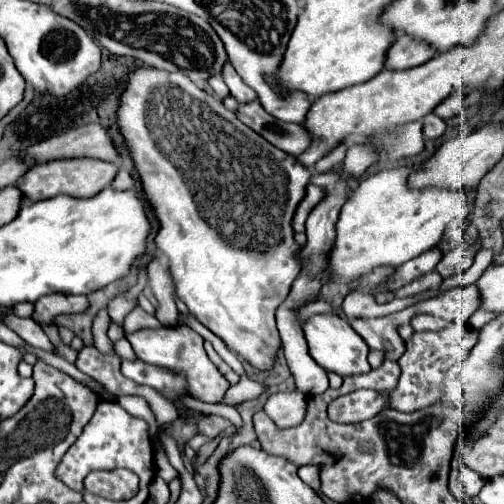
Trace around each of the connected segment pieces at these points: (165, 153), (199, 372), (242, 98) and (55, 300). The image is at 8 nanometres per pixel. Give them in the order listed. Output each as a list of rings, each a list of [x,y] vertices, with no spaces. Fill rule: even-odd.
[[[140,66],[136,70],[132,70],[128,74],[126,86],[120,94],[118,100],[118,108],[116,108],[116,126],[124,138],[124,144],[130,152],[130,158],[134,162],[134,168],[140,176],[142,182],[142,190],[144,190],[144,198],[150,202],[150,206],[154,208],[154,214],[158,218],[160,230],[154,238],[156,246],[170,258],[170,276],[174,278],[176,284],[176,294],[178,298],[188,306],[188,310],[208,328],[212,330],[218,338],[222,338],[226,342],[226,346],[238,354],[240,358],[244,358],[246,362],[250,362],[252,366],[260,368],[260,370],[268,370],[272,368],[276,350],[280,346],[280,336],[276,330],[276,308],[286,300],[290,286],[294,282],[294,278],[300,274],[300,266],[296,266],[296,258],[292,258],[292,250],[298,250],[300,246],[294,242],[294,232],[290,226],[290,220],[294,216],[294,210],[298,206],[298,202],[304,198],[306,192],[306,184],[310,182],[310,170],[306,170],[304,166],[300,166],[300,162],[296,162],[294,156],[274,148],[270,142],[266,142],[264,138],[260,138],[254,130],[250,130],[248,126],[244,126],[234,112],[226,110],[222,100],[216,100],[214,96],[210,96],[208,92],[200,90],[186,74],[180,72],[166,72],[166,70],[158,70],[152,66]],[[186,112],[188,118],[196,118],[196,122],[192,124],[190,120],[186,120]]]
[[[176,326],[176,328],[158,328],[158,330],[136,330],[126,336],[126,340],[132,344],[136,356],[148,364],[164,366],[174,372],[180,372],[186,378],[188,390],[194,398],[202,402],[222,402],[226,390],[230,388],[228,380],[218,372],[218,368],[210,362],[206,350],[204,350],[204,340],[198,336],[192,328],[188,326]]]
[[[230,62],[224,64],[224,68],[222,68],[222,78],[224,78],[226,86],[230,88],[230,94],[232,94],[240,104],[252,102],[252,100],[256,98],[256,92],[254,92],[250,86],[244,84],[244,80],[236,74],[236,70],[234,70],[234,66],[232,66]]]
[[[48,294],[48,296],[42,296],[42,298],[34,304],[32,320],[38,322],[40,326],[44,326],[44,324],[54,326],[54,320],[56,320],[60,314],[82,312],[82,310],[86,310],[86,306],[88,306],[86,296]]]

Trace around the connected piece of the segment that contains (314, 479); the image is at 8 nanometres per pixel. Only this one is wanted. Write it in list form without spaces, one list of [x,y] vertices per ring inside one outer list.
[[[300,466],[298,474],[308,486],[314,486],[314,490],[320,490],[320,478],[318,478],[318,468],[316,466]]]

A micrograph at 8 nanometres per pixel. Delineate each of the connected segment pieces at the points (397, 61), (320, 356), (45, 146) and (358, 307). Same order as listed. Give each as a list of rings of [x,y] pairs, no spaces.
[[[398,34],[386,52],[384,68],[386,70],[408,70],[408,68],[428,62],[432,56],[434,54],[432,50],[428,50],[428,46],[416,46],[412,38],[404,38],[404,34]]]
[[[326,312],[326,314],[314,314],[310,316],[304,326],[304,336],[308,340],[310,346],[310,356],[324,368],[324,370],[332,370],[340,376],[354,376],[354,374],[364,374],[370,370],[368,364],[368,346],[366,342],[352,330],[352,326],[348,324],[348,320],[344,320],[338,314]]]
[[[90,124],[30,146],[22,158],[36,164],[68,158],[96,158],[104,162],[116,162],[118,154],[106,130],[100,124]]]
[[[348,294],[342,302],[342,312],[346,314],[348,320],[356,320],[356,318],[376,318],[376,316],[386,316],[398,310],[404,310],[406,306],[412,306],[412,298],[410,300],[398,300],[394,298],[388,304],[376,304],[376,300],[372,296],[364,296],[364,294]]]

